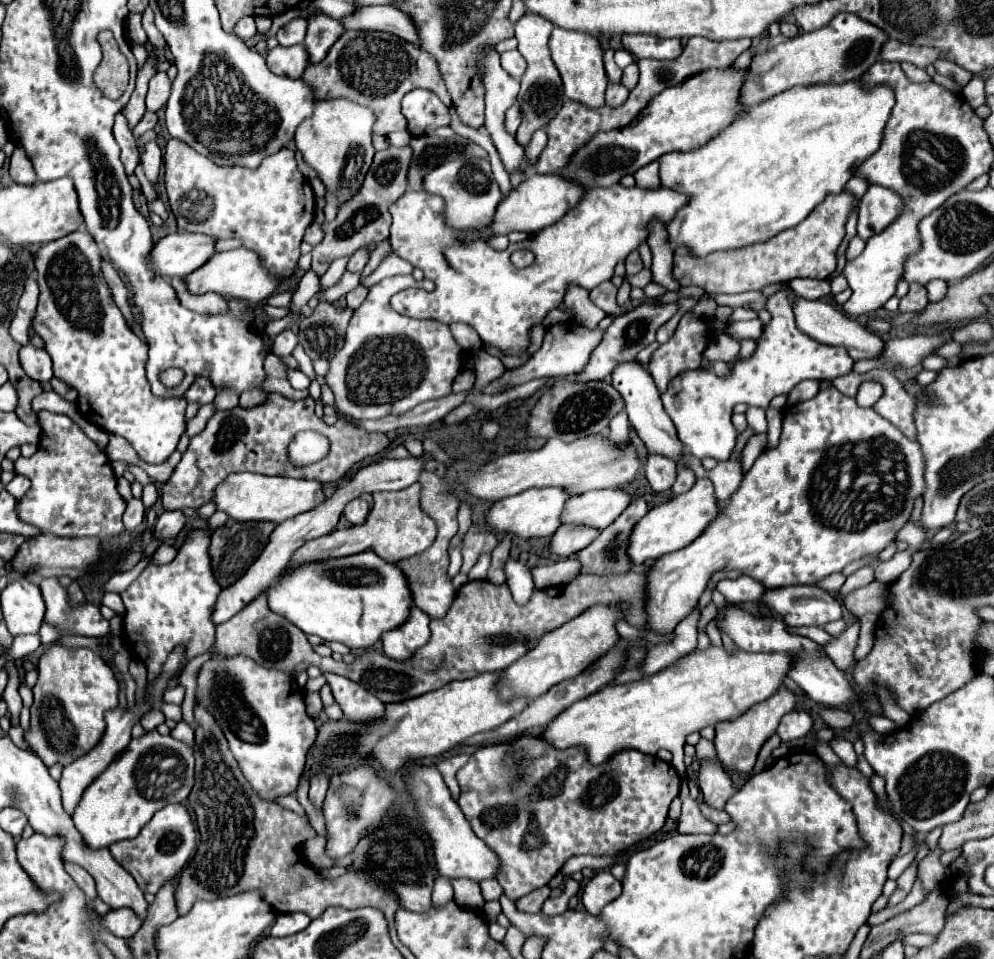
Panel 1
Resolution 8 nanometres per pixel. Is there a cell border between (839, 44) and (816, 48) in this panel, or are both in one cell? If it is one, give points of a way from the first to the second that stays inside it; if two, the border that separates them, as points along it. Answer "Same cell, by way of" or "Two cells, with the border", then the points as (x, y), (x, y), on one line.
Same cell, by way of (828, 53)

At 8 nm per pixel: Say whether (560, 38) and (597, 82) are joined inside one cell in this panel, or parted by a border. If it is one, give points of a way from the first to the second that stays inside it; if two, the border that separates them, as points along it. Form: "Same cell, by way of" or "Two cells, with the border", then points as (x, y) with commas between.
Same cell, by way of (577, 45), (581, 54)

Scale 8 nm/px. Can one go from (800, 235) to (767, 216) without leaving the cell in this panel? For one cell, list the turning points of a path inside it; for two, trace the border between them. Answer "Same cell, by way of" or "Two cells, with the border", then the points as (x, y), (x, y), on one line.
Two cells, with the border (769, 240), (769, 238), (773, 238), (773, 236), (780, 234), (783, 230), (793, 229), (793, 226), (798, 226), (808, 217)

